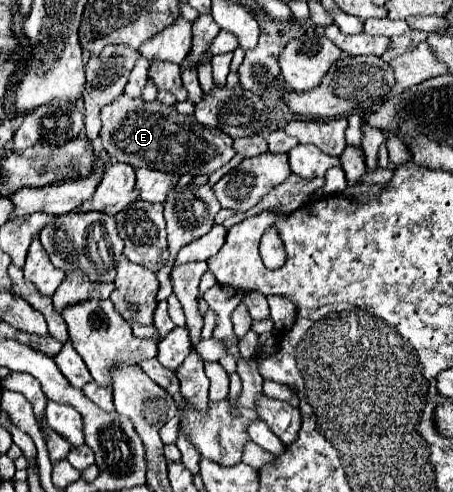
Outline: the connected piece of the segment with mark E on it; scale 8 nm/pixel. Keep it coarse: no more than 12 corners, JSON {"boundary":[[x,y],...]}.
{"boundary":[[157,101],[101,111],[113,161],[209,175],[233,139]]}

